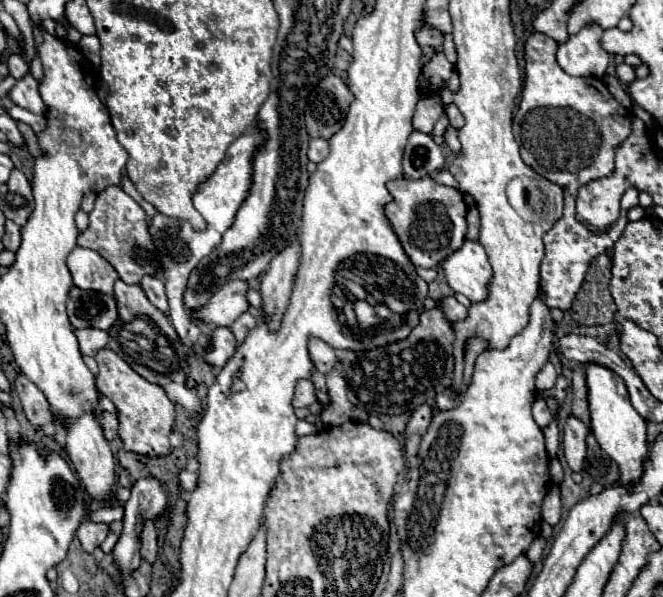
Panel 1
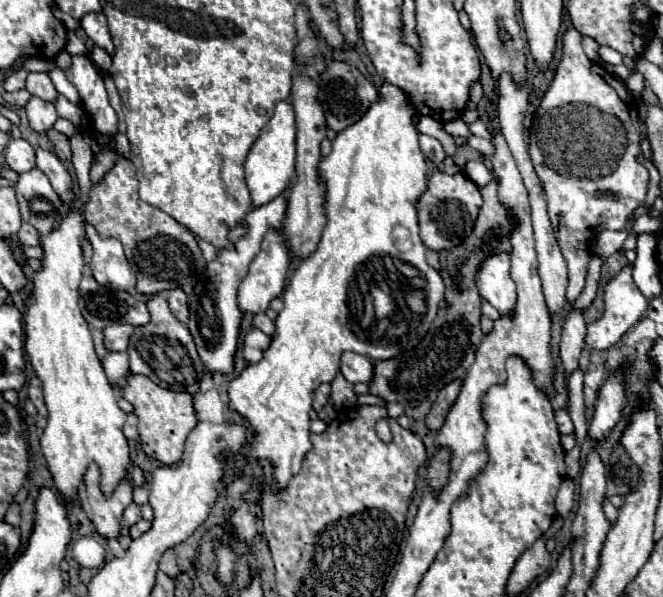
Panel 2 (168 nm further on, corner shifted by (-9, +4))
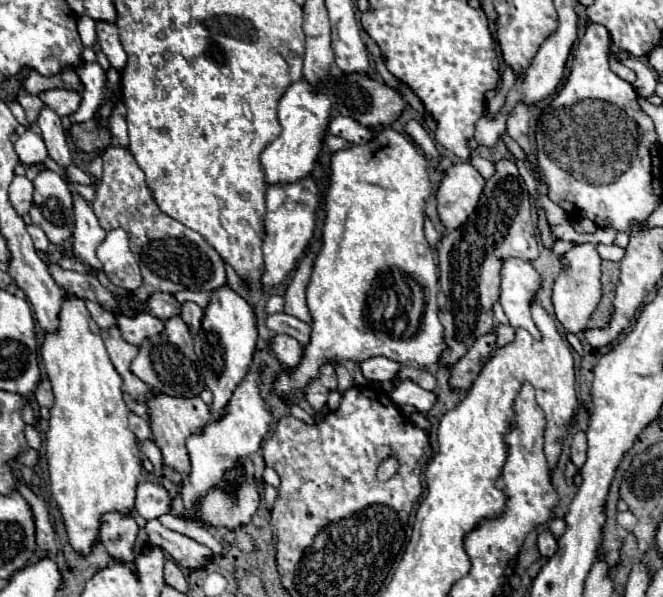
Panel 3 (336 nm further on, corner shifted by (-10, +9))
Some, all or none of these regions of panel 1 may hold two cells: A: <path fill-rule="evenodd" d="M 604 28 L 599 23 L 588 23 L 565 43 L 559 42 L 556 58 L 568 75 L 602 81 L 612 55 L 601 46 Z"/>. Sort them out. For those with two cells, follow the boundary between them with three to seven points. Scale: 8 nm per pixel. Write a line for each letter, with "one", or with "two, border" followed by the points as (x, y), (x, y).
A: one

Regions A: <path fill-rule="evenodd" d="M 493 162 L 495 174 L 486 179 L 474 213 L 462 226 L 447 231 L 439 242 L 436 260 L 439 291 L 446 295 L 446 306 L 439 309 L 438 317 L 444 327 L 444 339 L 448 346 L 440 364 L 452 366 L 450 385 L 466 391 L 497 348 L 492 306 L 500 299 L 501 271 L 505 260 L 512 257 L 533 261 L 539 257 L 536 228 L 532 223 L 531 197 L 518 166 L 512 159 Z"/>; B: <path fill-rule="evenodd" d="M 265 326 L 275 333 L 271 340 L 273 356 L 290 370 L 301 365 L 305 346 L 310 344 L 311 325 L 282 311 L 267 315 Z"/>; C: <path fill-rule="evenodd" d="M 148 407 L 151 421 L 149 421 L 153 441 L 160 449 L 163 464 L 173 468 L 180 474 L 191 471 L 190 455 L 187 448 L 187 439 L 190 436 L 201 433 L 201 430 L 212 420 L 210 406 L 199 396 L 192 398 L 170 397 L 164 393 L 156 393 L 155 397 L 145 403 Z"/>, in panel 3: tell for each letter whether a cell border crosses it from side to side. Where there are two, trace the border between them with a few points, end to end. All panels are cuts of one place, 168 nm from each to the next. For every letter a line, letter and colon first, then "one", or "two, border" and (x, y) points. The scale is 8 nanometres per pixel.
A: two, border (492, 331), (480, 335), (452, 366)
B: two, border (275, 335), (286, 333), (295, 337), (304, 346)
C: one

